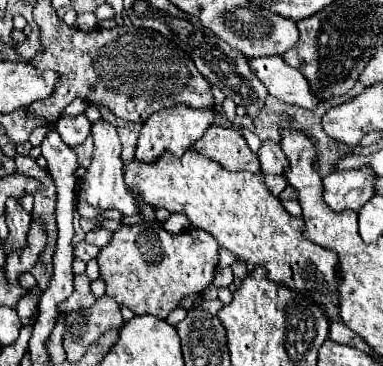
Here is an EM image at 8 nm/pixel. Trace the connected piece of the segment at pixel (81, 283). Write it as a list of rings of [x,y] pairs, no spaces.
[[[76,275],[74,277],[74,295],[70,299],[70,309],[86,309],[94,305],[96,297],[90,291],[90,279],[88,275]]]

